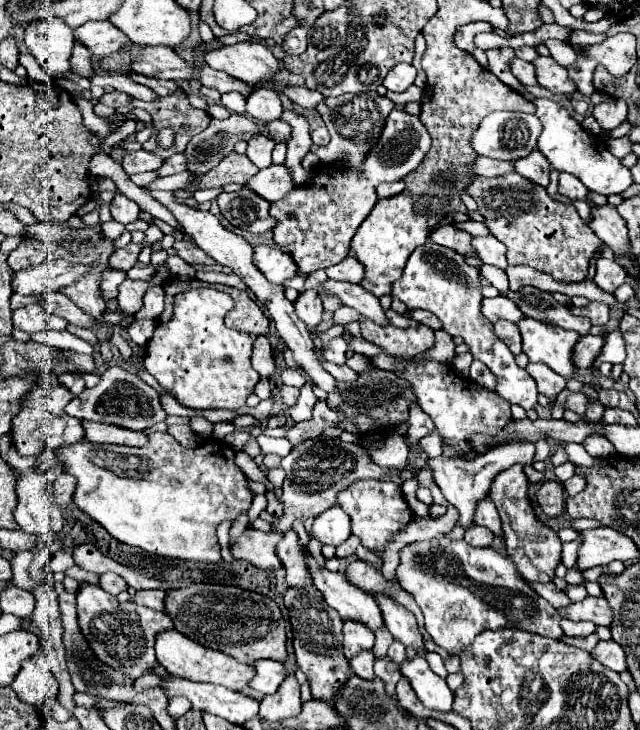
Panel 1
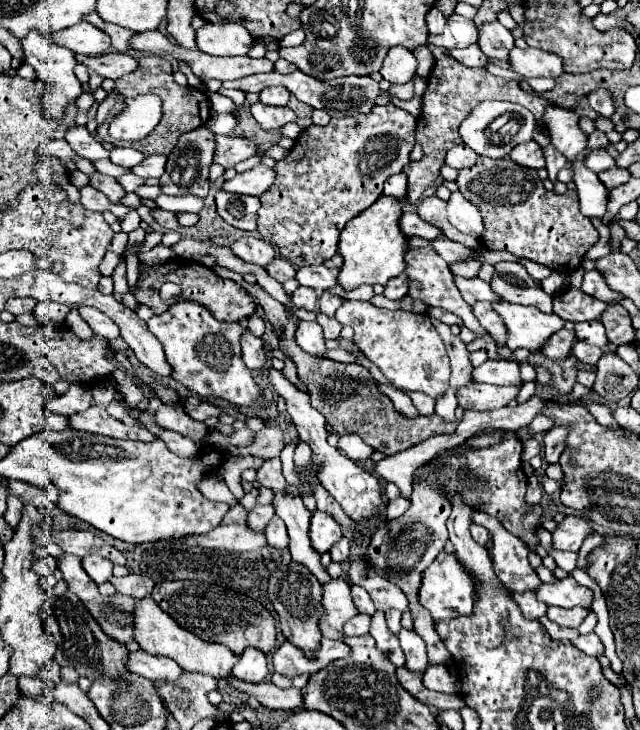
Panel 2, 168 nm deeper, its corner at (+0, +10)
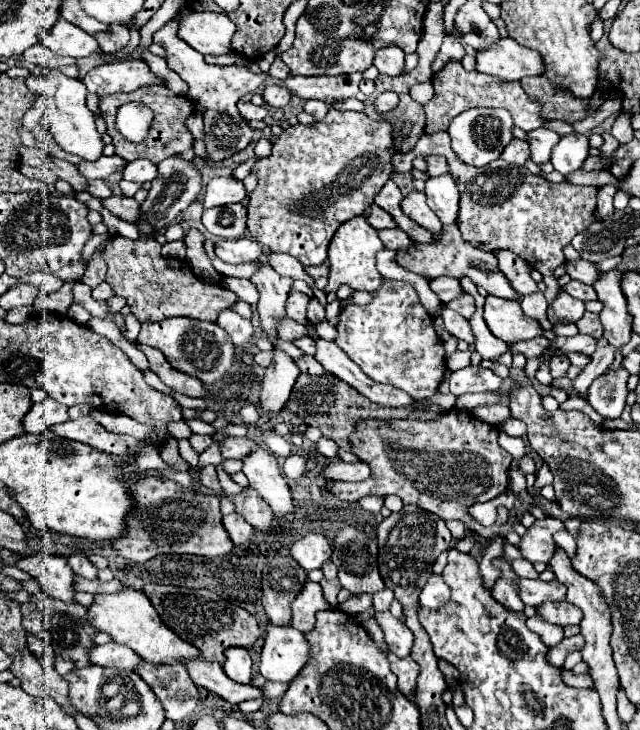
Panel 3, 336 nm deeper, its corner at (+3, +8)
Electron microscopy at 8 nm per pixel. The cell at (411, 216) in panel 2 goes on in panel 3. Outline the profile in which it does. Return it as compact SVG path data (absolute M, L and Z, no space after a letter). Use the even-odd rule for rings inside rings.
M375 204L369 208L367 212L367 222L373 226L373 228L395 228L393 226L393 218L389 218L389 214L385 214L385 210L377 208Z

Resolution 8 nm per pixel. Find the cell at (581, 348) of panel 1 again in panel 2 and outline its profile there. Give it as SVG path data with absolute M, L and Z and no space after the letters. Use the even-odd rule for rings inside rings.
M562 328L552 336L552 340L548 340L548 344L544 344L542 354L552 360L566 360L572 354L574 342L576 342L576 332Z

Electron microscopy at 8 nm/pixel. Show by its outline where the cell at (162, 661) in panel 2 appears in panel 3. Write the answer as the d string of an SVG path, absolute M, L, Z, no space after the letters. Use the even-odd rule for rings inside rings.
M115 642L93 646L89 648L87 656L89 656L89 662L97 666L113 666L113 668L125 668L125 670L133 670L137 662L143 662L141 658L137 658L137 654L133 654L133 650Z

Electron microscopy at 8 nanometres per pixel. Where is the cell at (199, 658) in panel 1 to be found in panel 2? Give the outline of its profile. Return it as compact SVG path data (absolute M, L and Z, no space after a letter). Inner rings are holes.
M150 596L140 600L136 606L136 636L134 636L134 640L140 644L140 648L144 652L150 652L154 656L168 656L168 658L176 660L188 672L200 672L200 674L208 674L214 678L232 676L232 668L238 662L238 656L232 654L232 650L226 648L224 644L204 642L196 634L178 626L176 620L172 620L164 610L160 610L158 604Z

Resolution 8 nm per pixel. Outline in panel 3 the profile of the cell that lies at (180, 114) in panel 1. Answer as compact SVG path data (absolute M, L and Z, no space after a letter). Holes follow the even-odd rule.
M151 86L151 88L145 88L145 90L133 92L133 94L119 94L117 98L101 98L99 104L101 104L103 120L107 122L107 134L111 136L112 144L115 144L115 152L117 152L117 156L121 156L127 162L133 162L133 160L139 160L139 158L147 158L153 164L159 164L161 160L169 158L171 154L189 150L191 144L193 144L193 136L187 130L185 120L187 120L187 116L191 116L195 112L195 106L193 106L193 102L189 102L189 98L173 94L167 86ZM127 102L145 104L153 112L153 116L155 116L153 122L151 122L151 128L149 128L147 138L143 142L139 142L139 144L131 144L121 134L117 134L117 128L115 126L117 108L121 104L127 104Z

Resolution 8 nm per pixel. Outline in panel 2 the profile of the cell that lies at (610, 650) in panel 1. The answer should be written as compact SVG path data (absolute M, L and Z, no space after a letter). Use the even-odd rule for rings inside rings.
M594 632L586 634L586 636L578 636L574 640L574 644L578 644L578 648L582 652L586 652L588 656L602 656L604 654L604 644L602 644L602 640Z

